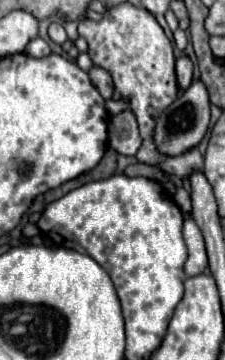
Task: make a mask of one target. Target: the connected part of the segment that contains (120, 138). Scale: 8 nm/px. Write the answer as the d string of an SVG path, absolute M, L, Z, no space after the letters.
M133 112L111 116L109 120L109 146L125 156L135 156L141 148L141 136Z

